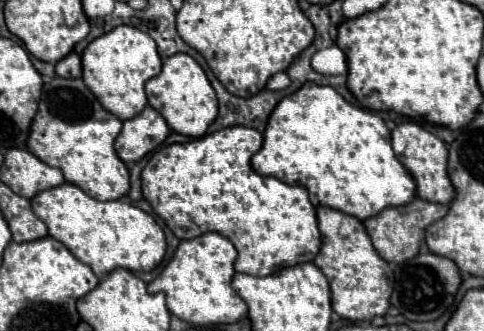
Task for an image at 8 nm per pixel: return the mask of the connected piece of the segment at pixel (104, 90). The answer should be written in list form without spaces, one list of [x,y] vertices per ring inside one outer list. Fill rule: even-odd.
[[[118,25],[116,29],[94,39],[82,53],[84,75],[82,81],[98,97],[102,107],[114,113],[120,121],[136,117],[148,103],[144,85],[148,79],[162,71],[162,59],[158,47],[148,33],[134,29],[130,25]]]

